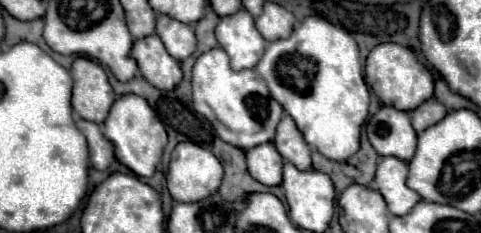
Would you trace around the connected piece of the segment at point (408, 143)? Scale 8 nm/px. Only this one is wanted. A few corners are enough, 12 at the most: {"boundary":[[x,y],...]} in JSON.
{"boundary":[[382,106],[366,134],[380,156],[414,156],[408,112]]}

